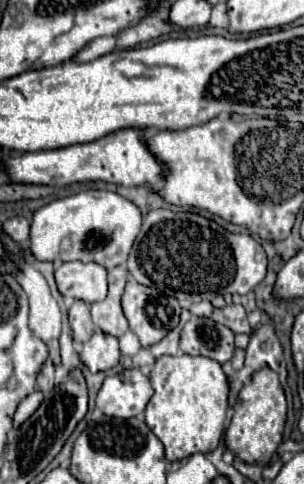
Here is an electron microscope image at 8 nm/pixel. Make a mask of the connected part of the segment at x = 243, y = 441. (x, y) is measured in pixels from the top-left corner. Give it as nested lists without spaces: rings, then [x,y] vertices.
[[[261,368],[259,372],[255,372],[251,380],[241,388],[233,410],[235,414],[225,436],[227,448],[247,464],[267,464],[281,444],[287,420],[287,400],[277,372],[273,372],[271,368]]]

